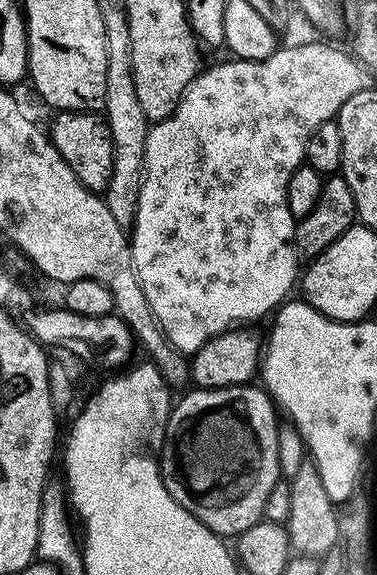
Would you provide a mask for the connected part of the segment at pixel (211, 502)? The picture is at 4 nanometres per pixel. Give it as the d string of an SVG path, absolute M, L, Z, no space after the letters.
M253 384L237 385L235 387L223 388L193 388L178 403L170 409L168 422L165 425L165 434L163 437L163 458L161 457L162 476L165 482L165 489L181 506L192 513L201 524L211 529L213 533L222 538L236 538L245 533L251 526L260 523L264 517L267 497L277 483L280 483L281 475L279 473L278 462L278 425L279 417L276 405L270 397L265 396L264 391L254 387Z

